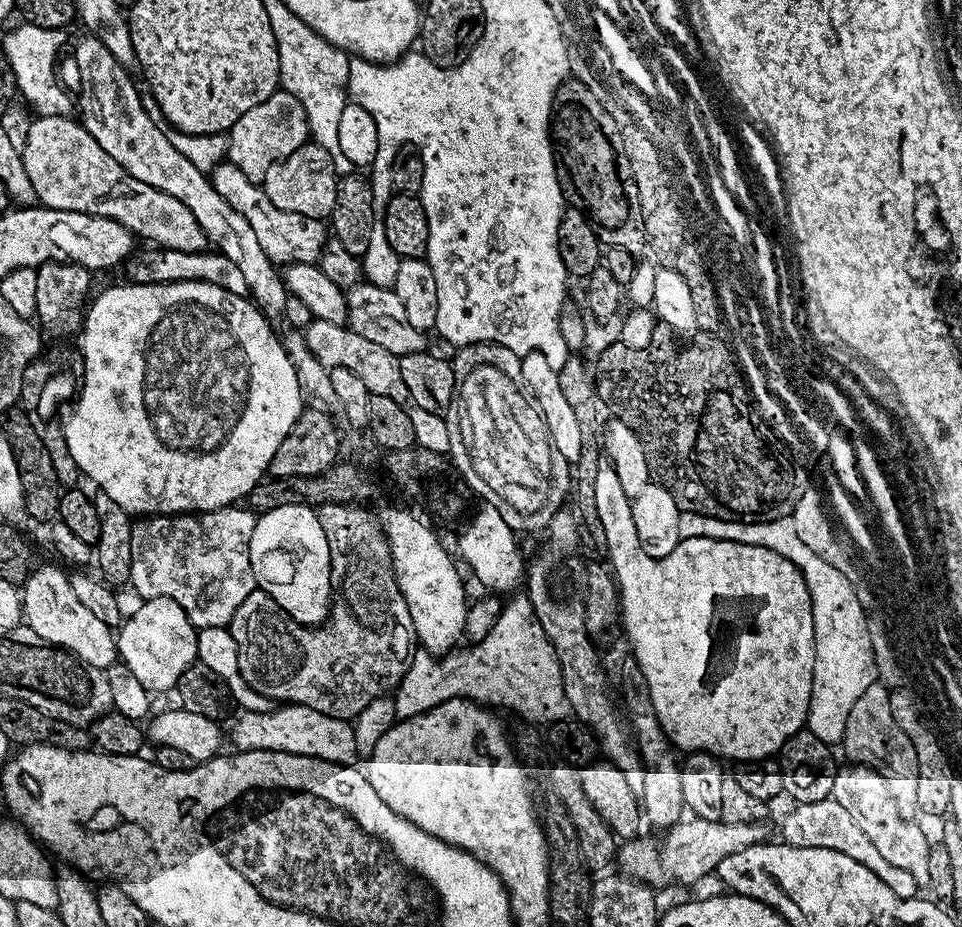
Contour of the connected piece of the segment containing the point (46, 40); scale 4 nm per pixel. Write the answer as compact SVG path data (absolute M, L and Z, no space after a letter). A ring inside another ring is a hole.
M21 23L21 28L16 28L4 40L2 55L10 62L10 70L14 70L14 78L19 95L23 103L27 105L33 113L41 116L66 116L73 110L72 100L64 93L62 85L56 81L56 55L60 52L60 47L64 44L64 32L58 28L43 28L37 24Z

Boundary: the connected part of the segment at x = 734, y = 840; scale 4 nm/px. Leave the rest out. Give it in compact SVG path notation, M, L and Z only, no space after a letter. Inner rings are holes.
M688 818L676 823L663 833L660 844L652 836L640 836L637 840L628 840L619 845L618 865L623 875L639 880L653 889L660 890L663 884L672 884L677 880L680 884L696 884L699 880L711 877L716 871L718 862L726 858L726 854L735 852L737 848L754 846L765 839L763 823L725 824L715 820Z

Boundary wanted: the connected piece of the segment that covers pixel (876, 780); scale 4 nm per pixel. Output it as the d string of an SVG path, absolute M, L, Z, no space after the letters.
M848 766L848 769L837 771L834 778L834 790L831 799L838 802L858 822L858 827L870 842L874 842L876 849L882 853L886 862L906 870L917 882L924 886L929 883L929 858L932 848L930 839L922 829L916 825L915 819L907 820L898 814L898 806L894 806L894 794L890 794L890 782L887 776L877 772L874 768L863 766Z

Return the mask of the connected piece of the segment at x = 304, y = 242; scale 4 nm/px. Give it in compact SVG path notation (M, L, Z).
M217 164L210 173L210 179L214 190L250 223L263 251L274 264L279 260L294 264L316 264L319 261L330 237L324 220L290 214L290 210L278 210L278 206L266 196L263 187L257 181L246 178L246 174L242 174L242 170L233 164Z

